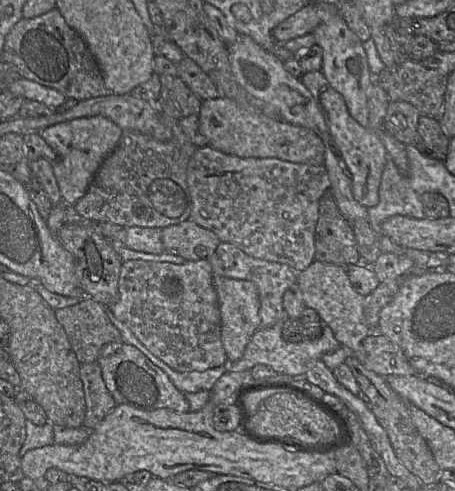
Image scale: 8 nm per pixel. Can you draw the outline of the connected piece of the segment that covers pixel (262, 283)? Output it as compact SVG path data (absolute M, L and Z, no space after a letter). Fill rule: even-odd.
M220 241L208 261L211 265L213 276L248 280L257 286L260 300L259 329L270 327L278 321L284 321L286 315L282 303L283 295L290 286L297 283L297 272L287 264L254 258L235 245L222 241Z

